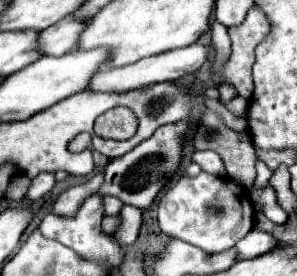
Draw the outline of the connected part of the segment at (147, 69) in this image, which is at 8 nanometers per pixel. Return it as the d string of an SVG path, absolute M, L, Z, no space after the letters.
M193 43L189 47L183 47L179 51L167 51L163 55L153 55L151 59L141 59L139 63L131 63L127 67L113 67L113 69L103 69L99 71L89 89L93 91L115 91L115 93L125 93L131 89L141 89L153 83L161 83L161 81L175 81L175 79L183 79L187 75L193 75L207 59L209 59L209 47L201 45L201 43Z

